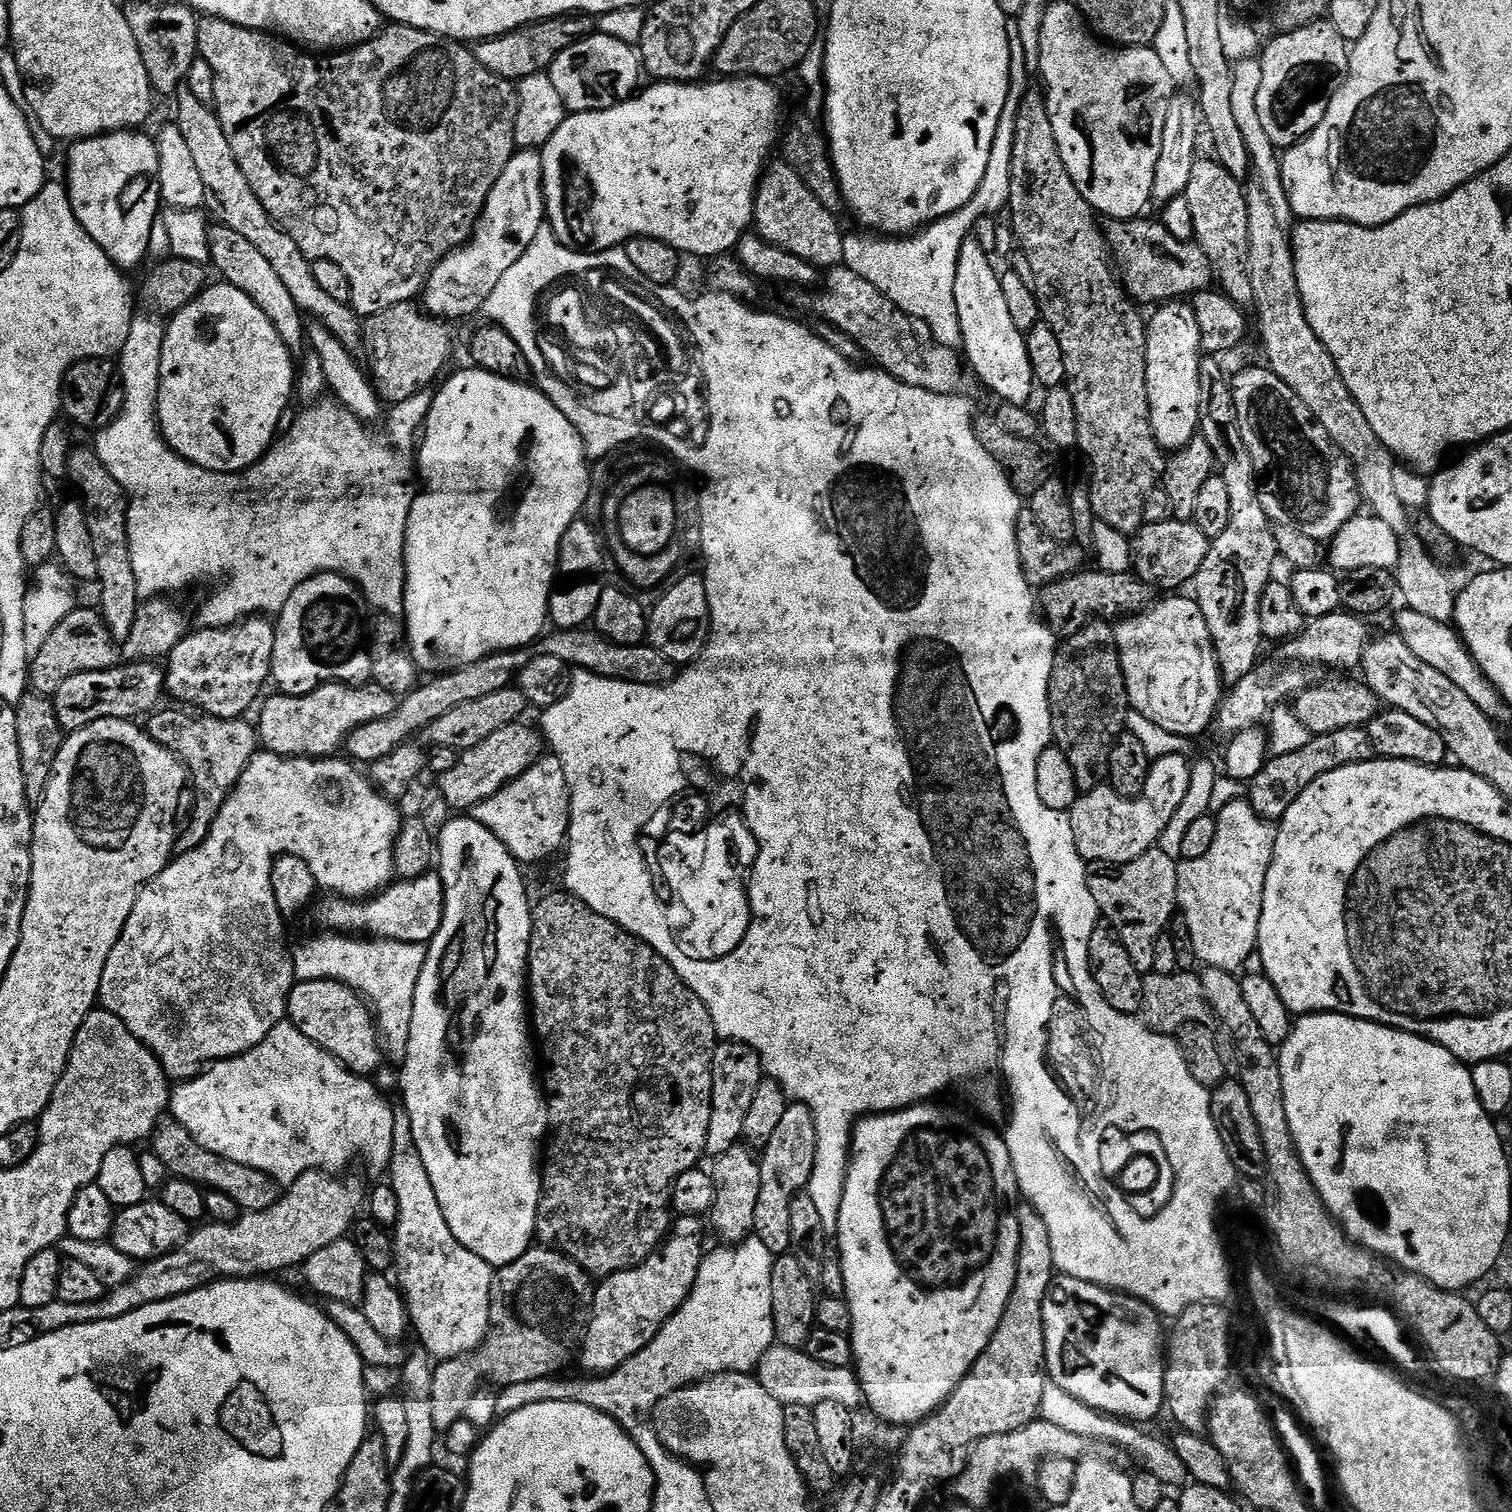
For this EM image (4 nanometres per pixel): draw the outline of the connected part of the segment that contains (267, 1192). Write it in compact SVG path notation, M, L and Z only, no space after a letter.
M171 1118L161 1119L156 1125L156 1131L150 1137L150 1150L162 1158L166 1170L177 1180L189 1180L200 1185L205 1190L221 1192L234 1198L244 1212L257 1212L270 1210L279 1202L282 1195L281 1185L276 1179L267 1176L262 1170L254 1170L250 1166L242 1166L238 1162L230 1162L230 1158L222 1158L206 1146L202 1146L177 1120Z

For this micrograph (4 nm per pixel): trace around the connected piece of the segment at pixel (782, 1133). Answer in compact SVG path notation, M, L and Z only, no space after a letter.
M789 1103L782 1122L778 1122L770 1142L759 1153L762 1190L758 1190L758 1207L754 1209L754 1236L759 1247L773 1257L785 1255L791 1249L790 1202L807 1189L810 1174L814 1174L814 1158L818 1150L818 1134L814 1114L804 1104Z

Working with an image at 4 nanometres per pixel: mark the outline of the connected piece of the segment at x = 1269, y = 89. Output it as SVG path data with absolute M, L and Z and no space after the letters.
M1321 22L1319 24L1311 24L1310 26L1302 26L1293 32L1280 32L1277 35L1277 40L1272 40L1263 49L1262 55L1259 57L1262 66L1262 86L1259 87L1257 98L1257 110L1259 121L1262 122L1262 127L1266 130L1267 137L1273 143L1273 146L1279 150L1287 150L1292 145L1297 144L1300 140L1306 139L1312 135L1314 129L1320 127L1322 118L1328 117L1328 107L1334 103L1338 90L1344 87L1344 83L1350 79L1350 44L1349 41L1342 38L1342 34L1338 34L1338 30L1331 24L1331 22Z

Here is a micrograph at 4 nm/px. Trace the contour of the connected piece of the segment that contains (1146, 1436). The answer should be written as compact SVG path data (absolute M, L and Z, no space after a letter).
M1050 1382L1044 1391L1040 1416L1046 1422L1054 1422L1054 1426L1062 1426L1062 1430L1070 1430L1070 1434L1078 1434L1085 1442L1092 1440L1105 1440L1108 1444L1117 1444L1120 1448L1128 1448L1132 1444L1132 1452L1141 1460L1143 1471L1152 1472L1169 1489L1180 1490L1189 1483L1190 1477L1182 1459L1175 1452L1173 1445L1166 1439L1159 1440L1148 1432L1143 1432L1143 1427L1129 1422L1123 1418L1105 1416L1103 1412L1095 1412L1078 1398L1066 1394L1059 1383Z

